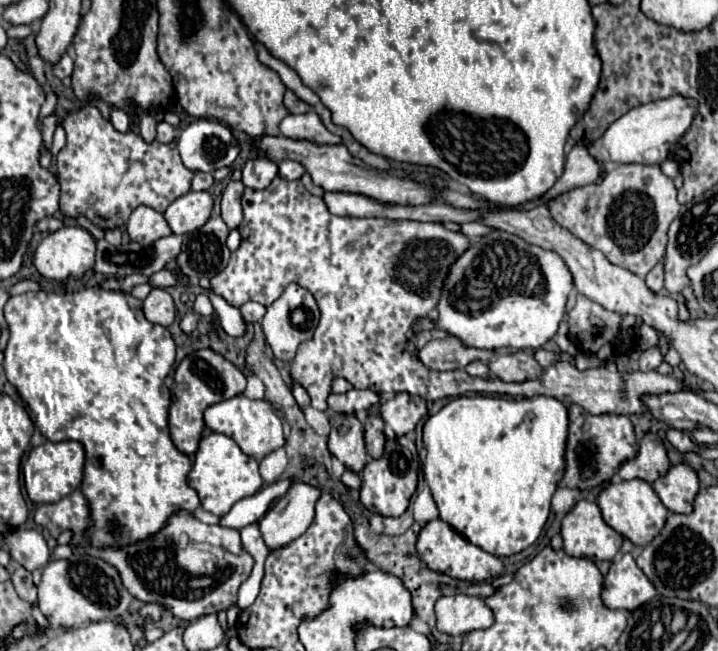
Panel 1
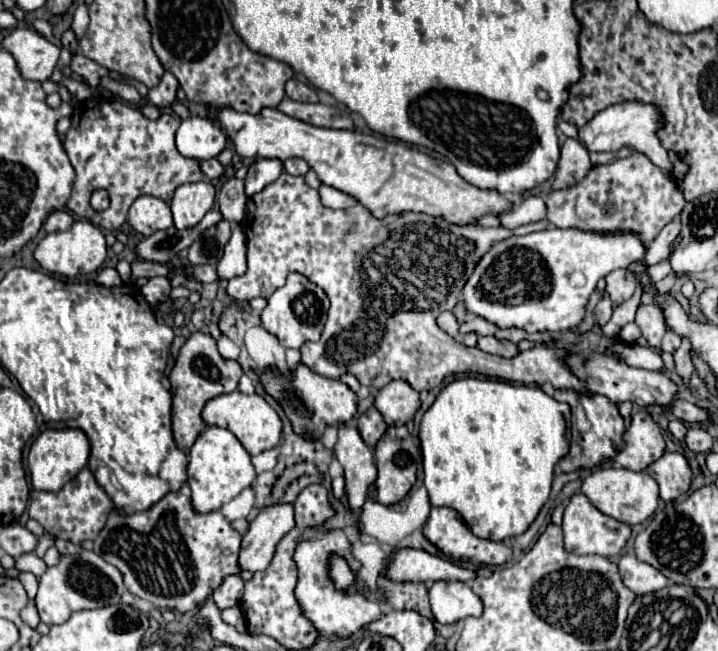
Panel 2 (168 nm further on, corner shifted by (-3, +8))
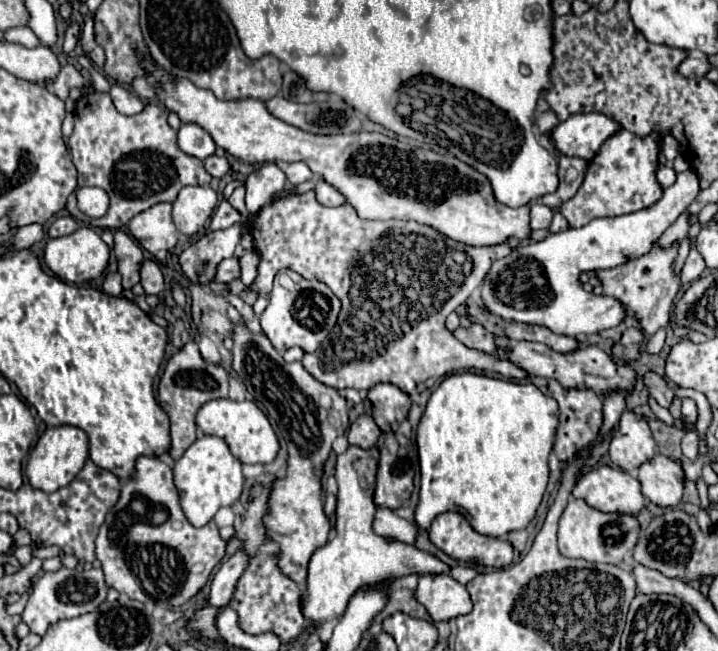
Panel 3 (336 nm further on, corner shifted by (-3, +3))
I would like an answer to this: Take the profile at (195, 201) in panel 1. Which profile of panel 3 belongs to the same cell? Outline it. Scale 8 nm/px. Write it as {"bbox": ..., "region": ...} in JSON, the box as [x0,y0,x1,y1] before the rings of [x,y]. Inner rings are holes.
{"bbox":[173,187,217,235],"region":[[[183,187],[173,203],[173,223],[181,235],[197,235],[205,229],[211,213],[217,207],[217,193],[205,187]]]}

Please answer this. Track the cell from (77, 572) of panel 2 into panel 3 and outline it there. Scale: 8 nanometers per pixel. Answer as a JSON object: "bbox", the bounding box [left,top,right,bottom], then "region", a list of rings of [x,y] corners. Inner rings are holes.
{"bbox":[23,567,107,635],"region":[[[99,567],[93,569],[59,569],[57,573],[43,573],[39,581],[35,583],[29,601],[23,611],[23,621],[27,623],[31,633],[43,635],[49,625],[61,621],[79,617],[83,613],[95,611],[107,597],[107,585],[103,581],[103,571]]]}

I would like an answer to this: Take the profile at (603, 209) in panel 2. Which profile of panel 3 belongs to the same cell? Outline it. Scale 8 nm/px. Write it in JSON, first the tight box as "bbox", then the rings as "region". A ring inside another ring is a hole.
{"bbox":[559,129,663,227],"region":[[[619,129],[617,133],[613,133],[601,145],[599,153],[589,161],[585,179],[583,179],[579,191],[575,193],[575,197],[571,197],[569,201],[565,201],[559,207],[559,211],[569,221],[569,227],[583,227],[591,219],[597,219],[597,217],[615,217],[615,215],[623,215],[623,213],[633,213],[633,211],[651,207],[655,201],[659,201],[659,197],[663,195],[663,189],[661,189],[661,185],[657,183],[657,177],[655,177],[655,171],[659,167],[659,151],[661,151],[659,139],[661,139],[661,135],[655,133],[655,131],[649,133],[647,137],[639,137],[639,135],[635,135],[627,129]]]}

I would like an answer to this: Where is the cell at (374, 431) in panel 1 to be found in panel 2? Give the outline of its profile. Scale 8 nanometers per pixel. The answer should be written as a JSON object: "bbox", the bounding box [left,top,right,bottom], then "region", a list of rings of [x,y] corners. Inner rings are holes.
{"bbox":[357,406,387,448],"region":[[[371,406],[367,412],[363,412],[363,414],[359,416],[357,428],[359,428],[359,432],[361,432],[363,442],[365,442],[369,448],[375,448],[377,442],[383,438],[385,430],[387,430],[387,424],[385,424],[381,412],[379,412],[375,406]]]}

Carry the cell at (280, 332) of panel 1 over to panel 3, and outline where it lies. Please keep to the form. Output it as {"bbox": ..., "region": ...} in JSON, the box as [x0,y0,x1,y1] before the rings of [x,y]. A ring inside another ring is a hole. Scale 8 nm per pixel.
{"bbox":[259,269,341,353],"region":[[[283,269],[275,275],[275,283],[269,295],[269,305],[259,319],[263,333],[271,339],[271,343],[279,353],[285,353],[291,347],[301,347],[305,353],[313,353],[333,329],[339,311],[341,311],[341,301],[329,291],[325,283],[307,281],[295,271]]]}

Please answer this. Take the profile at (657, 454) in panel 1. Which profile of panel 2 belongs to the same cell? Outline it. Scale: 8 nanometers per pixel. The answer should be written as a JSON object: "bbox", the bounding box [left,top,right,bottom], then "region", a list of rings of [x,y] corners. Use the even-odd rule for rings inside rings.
{"bbox":[617,412,665,470],"region":[[[637,412],[625,432],[625,448],[619,452],[617,462],[627,470],[647,470],[665,452],[661,428],[647,412]]]}

